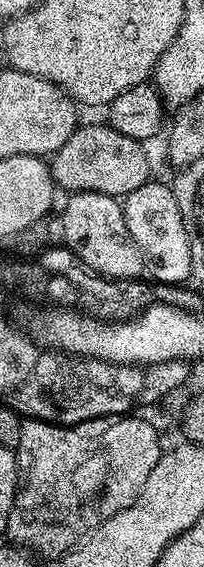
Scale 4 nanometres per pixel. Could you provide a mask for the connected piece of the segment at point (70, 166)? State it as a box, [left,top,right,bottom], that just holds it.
[49,123,151,198]

